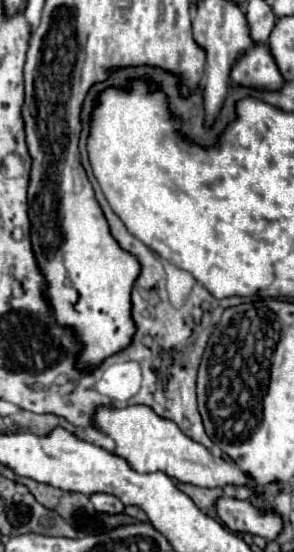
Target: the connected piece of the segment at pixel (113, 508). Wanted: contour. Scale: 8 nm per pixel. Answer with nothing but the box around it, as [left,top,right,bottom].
[91,494,125,514]

